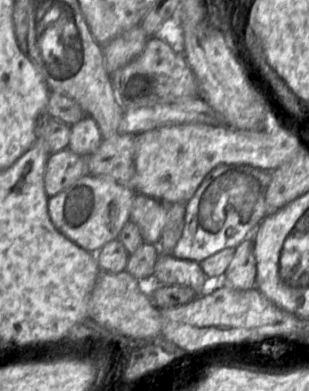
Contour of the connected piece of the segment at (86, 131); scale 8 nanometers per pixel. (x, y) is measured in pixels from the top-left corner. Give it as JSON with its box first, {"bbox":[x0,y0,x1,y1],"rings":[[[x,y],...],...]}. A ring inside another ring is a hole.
{"bbox":[68,115,103,156],"rings":[[[86,115],[71,126],[68,149],[81,156],[89,156],[100,146],[103,138],[96,121]]]}

